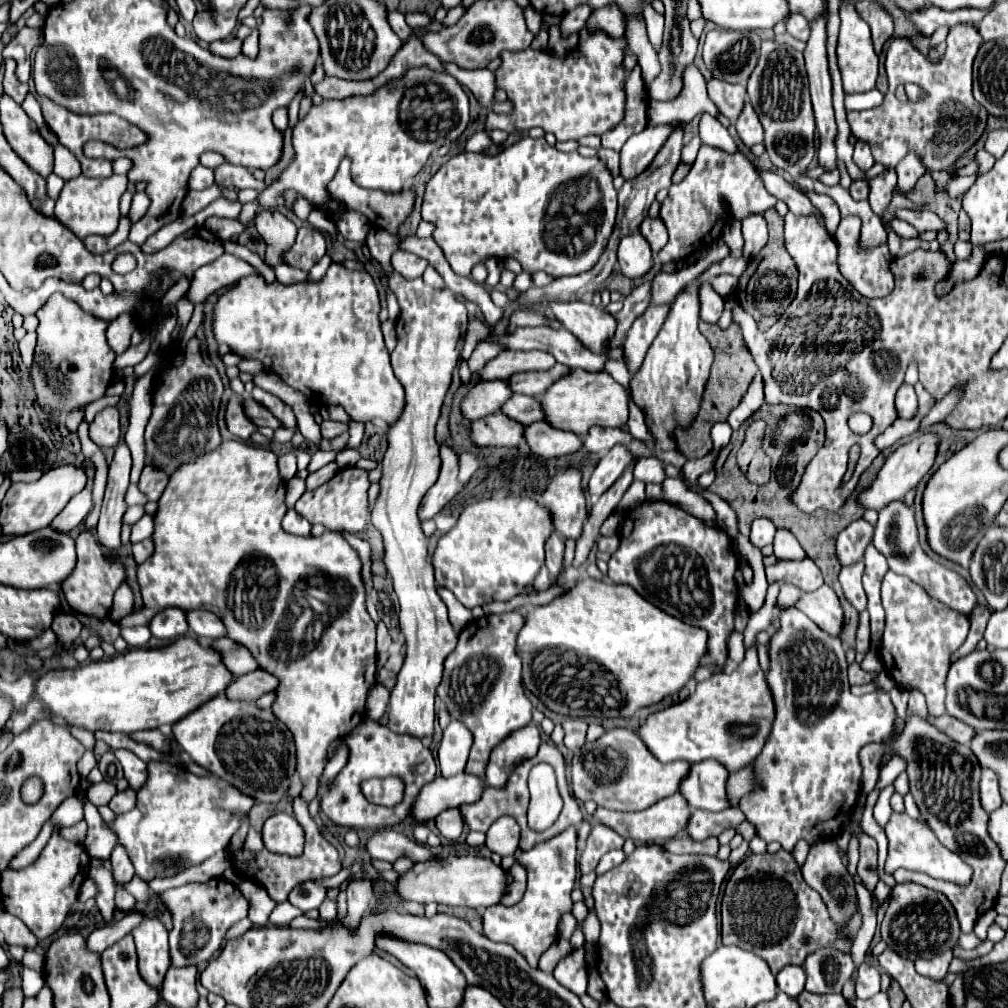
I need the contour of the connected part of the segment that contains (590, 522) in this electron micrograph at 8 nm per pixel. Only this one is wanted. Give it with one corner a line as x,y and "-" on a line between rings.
634,456
632,462
628,464
628,468
624,470
624,474
622,474
622,476
608,488
608,492
604,492
604,494
598,498
598,502
592,506
590,516
588,516
588,520
586,520
586,524
584,524
584,532
582,532
580,540
576,542
576,556
574,556
574,566
576,566
576,568
578,568
580,564
584,564
584,560
588,558
588,552
590,552
594,540
600,536
598,530
600,530
602,522
614,512
614,508
616,508
622,492
630,486
630,482
632,482
632,470
634,470
634,464
636,464
638,460
640,460
640,458

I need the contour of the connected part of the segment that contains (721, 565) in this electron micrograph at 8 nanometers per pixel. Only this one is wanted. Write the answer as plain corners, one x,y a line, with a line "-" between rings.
642,502
640,508
634,508
622,524
620,548
608,562
608,578
614,584
632,586
648,602
682,620
684,624
704,628
708,632
708,656
712,658
712,666
724,668
728,664
728,638
734,630
734,616
738,606
738,588
734,582
736,568
738,558
734,556
732,540
724,530
708,528
700,520
668,502

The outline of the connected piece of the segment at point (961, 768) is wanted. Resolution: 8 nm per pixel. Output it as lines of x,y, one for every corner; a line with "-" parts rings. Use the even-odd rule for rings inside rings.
912,714
910,720
906,722
904,730
892,740
892,742
872,742
866,744
860,750
860,762
862,762
862,790
870,792
878,780
878,768
882,762
882,756
900,756
906,760
908,768
908,782
910,782
910,792
916,800
916,806
930,826
930,830
942,840
942,844
956,852
968,866
972,866
974,874
968,884
952,884
944,880
934,880
930,876
910,872
904,868
894,870
896,882
916,882
922,884
930,890
942,892
954,906
960,928
964,934
970,934
976,920
994,908
998,900
998,890
1000,890
1000,874
1004,870
1004,860
1000,860
1000,852
992,838
988,836
988,814
980,808
980,798
978,798
978,782
980,782
980,764
976,756
972,756
972,750
968,746
956,744
936,728
932,728
926,720
922,720
918,714
-
960,774
964,774
964,788
-
968,832
968,838
966,838

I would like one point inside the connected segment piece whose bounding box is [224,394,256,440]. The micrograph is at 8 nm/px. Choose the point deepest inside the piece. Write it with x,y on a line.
238,424

